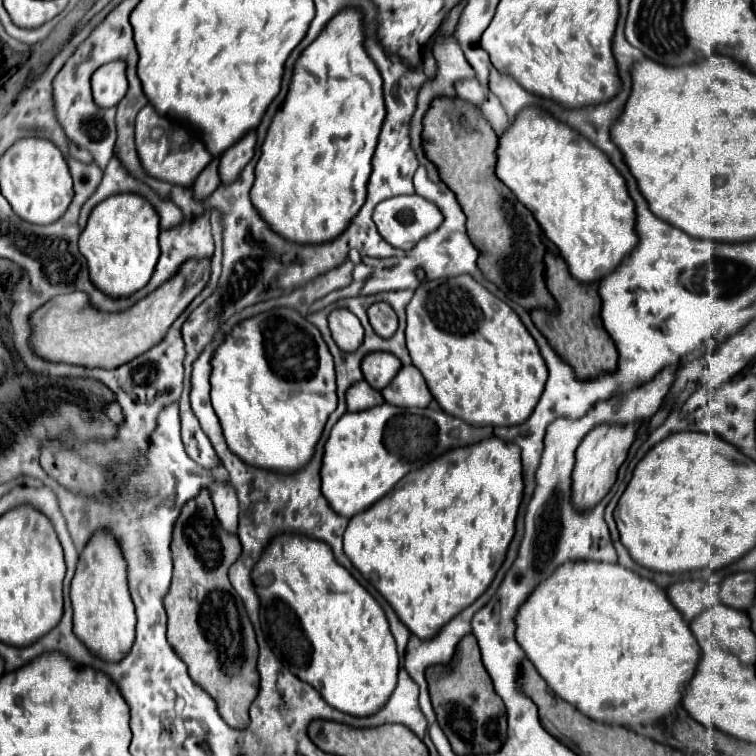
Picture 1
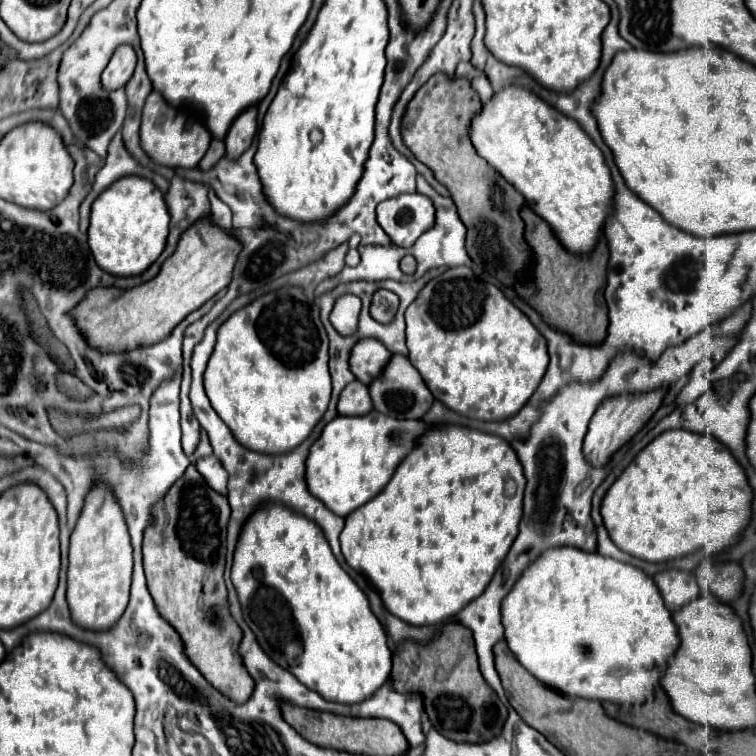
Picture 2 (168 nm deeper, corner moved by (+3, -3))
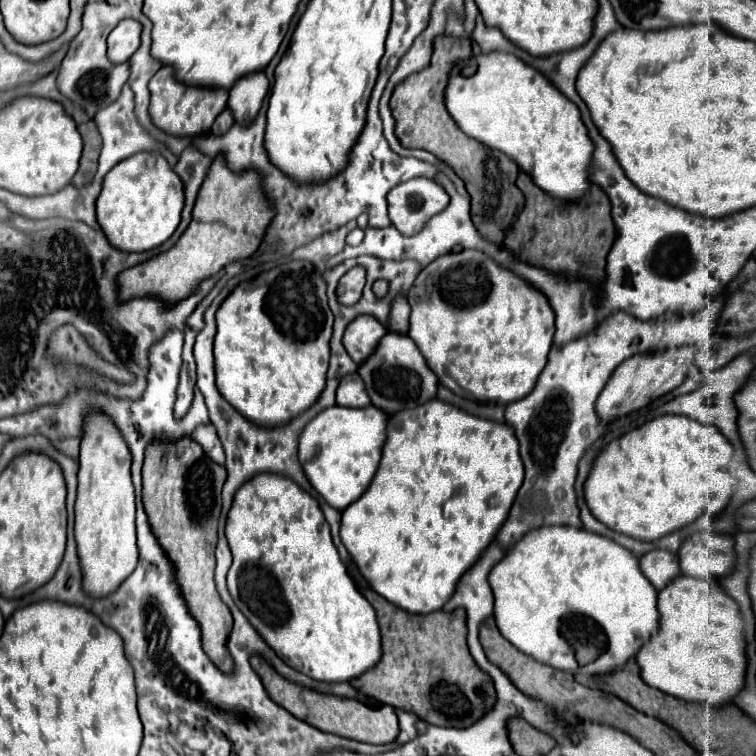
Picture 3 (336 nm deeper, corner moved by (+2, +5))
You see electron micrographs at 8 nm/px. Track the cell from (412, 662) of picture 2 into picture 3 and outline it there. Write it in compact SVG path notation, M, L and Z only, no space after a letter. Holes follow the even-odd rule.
M371 588L361 590L377 612L383 656L371 672L351 680L357 692L413 712L433 726L469 728L495 704L495 688L489 674L479 670L467 648L467 626L463 608L453 612L411 614L381 598Z

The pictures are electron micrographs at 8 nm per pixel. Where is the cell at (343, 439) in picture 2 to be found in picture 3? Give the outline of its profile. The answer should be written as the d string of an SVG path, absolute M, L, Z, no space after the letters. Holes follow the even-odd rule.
M331 406L319 412L301 432L299 436L299 462L305 470L307 480L311 486L331 504L333 508L345 510L351 502L355 502L369 486L371 478L375 476L375 470L381 460L381 448L387 436L387 414L375 406L367 408L343 408L343 406Z

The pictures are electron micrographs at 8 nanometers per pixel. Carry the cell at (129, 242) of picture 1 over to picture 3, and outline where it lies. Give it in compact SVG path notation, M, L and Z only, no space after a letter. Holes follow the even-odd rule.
M137 152L107 172L97 198L97 220L107 240L125 252L161 246L177 228L183 210L183 182L159 152Z

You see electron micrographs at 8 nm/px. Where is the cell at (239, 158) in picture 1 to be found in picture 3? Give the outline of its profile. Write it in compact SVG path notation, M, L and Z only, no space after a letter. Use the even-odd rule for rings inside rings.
M263 72L241 76L229 90L229 102L227 102L227 106L233 110L235 120L241 124L249 124L257 116L267 92L269 92L269 80Z

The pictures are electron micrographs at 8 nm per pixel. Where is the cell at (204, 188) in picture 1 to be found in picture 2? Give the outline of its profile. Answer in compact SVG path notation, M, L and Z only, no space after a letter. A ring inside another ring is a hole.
M212 140L208 152L206 152L206 156L200 160L198 168L202 168L202 170L206 172L208 168L214 168L214 164L216 164L222 156L224 156L224 142L222 142L222 140Z

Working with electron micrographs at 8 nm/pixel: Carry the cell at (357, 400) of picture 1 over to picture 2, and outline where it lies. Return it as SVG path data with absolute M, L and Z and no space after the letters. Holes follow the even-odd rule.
M354 380L350 382L342 394L340 394L340 400L338 400L338 414L340 416L360 416L364 412L370 412L374 406L372 406L372 400L370 400L370 392L368 392L368 386Z

